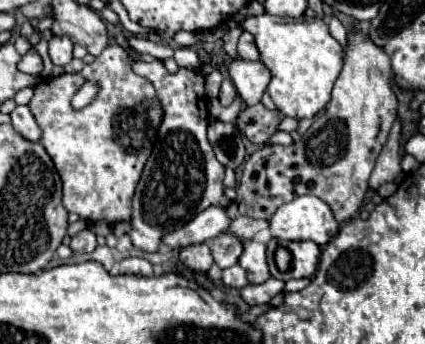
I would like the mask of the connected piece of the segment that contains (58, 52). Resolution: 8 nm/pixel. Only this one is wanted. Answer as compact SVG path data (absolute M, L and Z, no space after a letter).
M53 36L49 40L49 56L53 60L53 64L65 66L67 62L71 62L73 58L73 44L67 36Z

